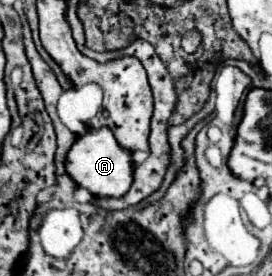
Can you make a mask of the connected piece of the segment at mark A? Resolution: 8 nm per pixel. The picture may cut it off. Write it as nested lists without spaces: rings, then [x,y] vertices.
[[[107,126],[99,130],[89,130],[87,134],[75,138],[65,158],[65,170],[77,186],[87,188],[93,196],[113,196],[113,198],[119,198],[129,190],[133,174],[131,156],[117,144],[115,136]]]

